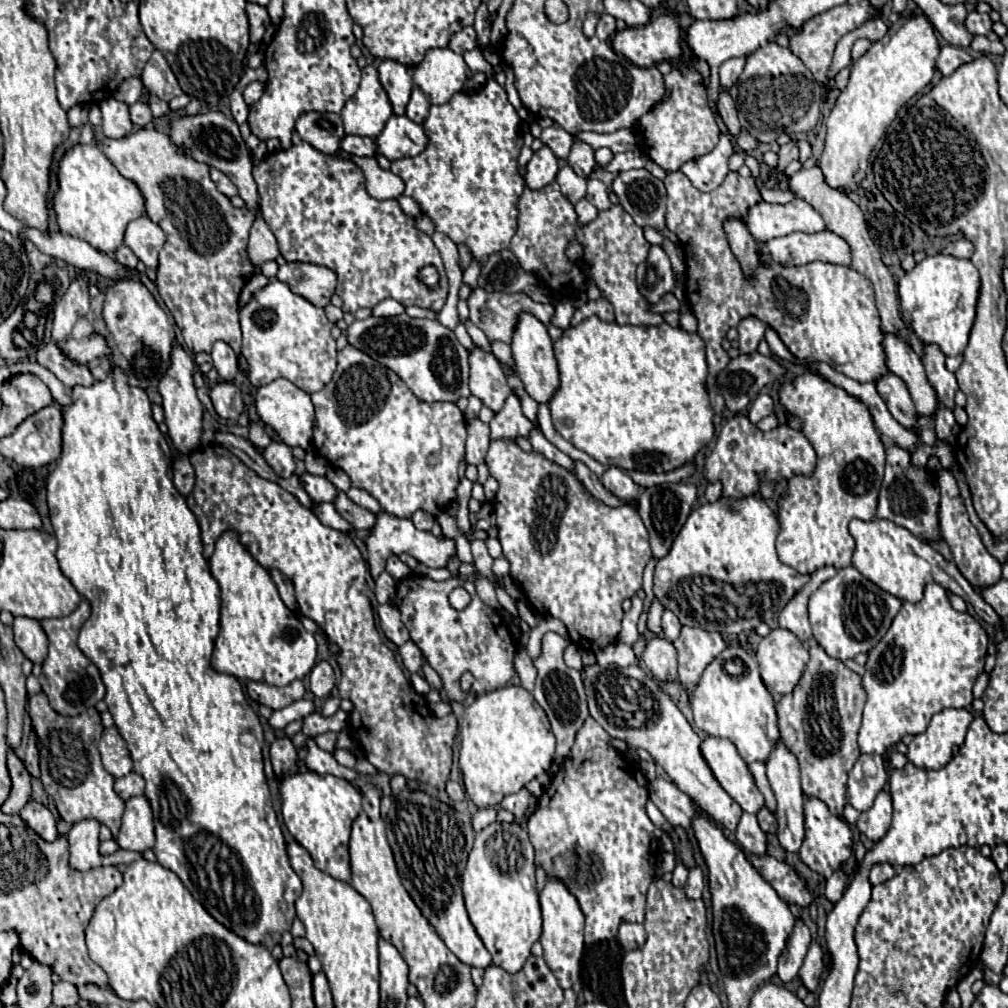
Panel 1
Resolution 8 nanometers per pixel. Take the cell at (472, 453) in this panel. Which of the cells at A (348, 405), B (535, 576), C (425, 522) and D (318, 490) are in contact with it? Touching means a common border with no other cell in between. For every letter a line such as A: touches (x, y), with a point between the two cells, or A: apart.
A: touches (466, 439)
B: touches (487, 450)
C: apart
D: apart

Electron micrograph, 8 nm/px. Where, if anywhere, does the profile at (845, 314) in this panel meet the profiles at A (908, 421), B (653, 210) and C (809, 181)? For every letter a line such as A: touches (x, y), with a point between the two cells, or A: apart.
A: touches (880, 377)
B: touches (665, 214)
C: touches (873, 294)

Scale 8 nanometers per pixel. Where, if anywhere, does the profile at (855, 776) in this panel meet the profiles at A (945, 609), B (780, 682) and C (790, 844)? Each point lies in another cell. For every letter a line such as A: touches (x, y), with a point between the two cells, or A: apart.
A: touches (873, 754)
B: apart
C: apart

